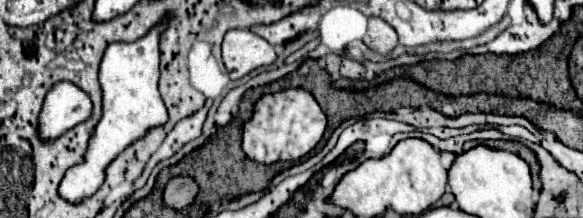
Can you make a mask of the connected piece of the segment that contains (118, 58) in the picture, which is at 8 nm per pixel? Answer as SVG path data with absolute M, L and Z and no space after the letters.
M162 18L156 26L148 30L146 36L138 38L132 44L114 42L106 48L102 64L100 64L100 86L104 92L104 114L98 122L94 136L90 140L86 160L78 166L72 166L62 184L60 184L60 196L68 202L80 202L86 196L92 196L100 184L104 182L104 170L106 166L136 138L144 136L148 128L160 126L168 120L166 106L158 92L158 42L162 32L168 28L168 18Z

